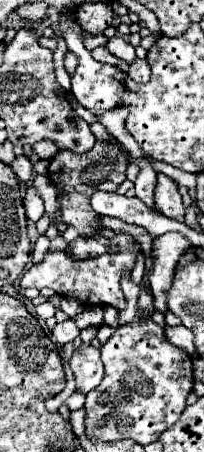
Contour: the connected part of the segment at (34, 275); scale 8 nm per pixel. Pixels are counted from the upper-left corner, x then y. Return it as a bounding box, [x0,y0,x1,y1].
[20,232,142,310]

